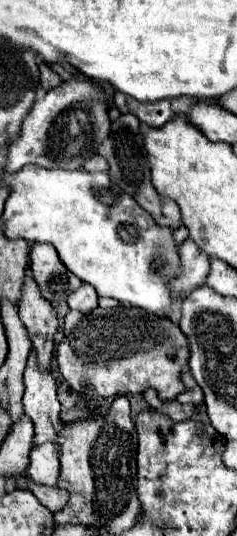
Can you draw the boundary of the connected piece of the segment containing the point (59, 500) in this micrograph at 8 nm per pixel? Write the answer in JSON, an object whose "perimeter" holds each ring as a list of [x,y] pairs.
{"perimeter":[[[18,476],[16,478],[16,488],[28,488],[38,500],[42,506],[46,506],[50,512],[58,512],[66,502],[68,502],[68,494],[58,488],[58,486],[42,486],[42,484],[36,484],[34,480],[30,480],[28,476]]]}

